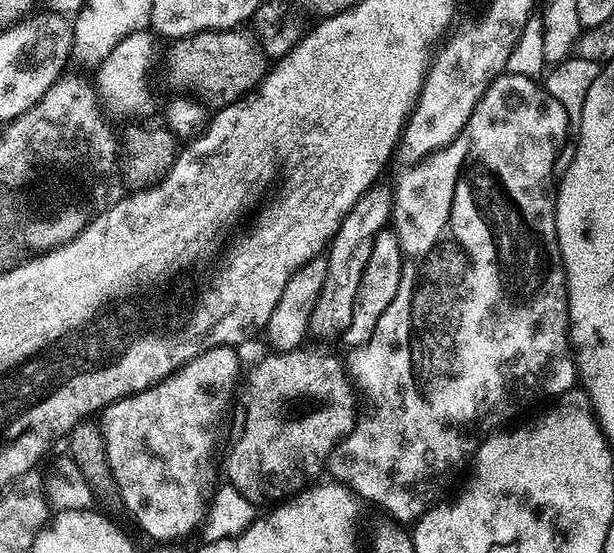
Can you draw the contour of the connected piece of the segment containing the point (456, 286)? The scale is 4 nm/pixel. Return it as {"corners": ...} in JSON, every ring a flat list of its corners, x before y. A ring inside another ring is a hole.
{"corners":[[505,71,502,75,493,80,484,90,480,102,476,102,476,106,472,110,472,114,468,118,464,130,460,130,458,137,456,137,447,148,442,148,438,152,431,152,429,156,423,158,418,164,409,165,409,167,403,171,406,173,399,178,398,184,395,183,393,185,394,214,392,217,392,224,397,231,400,250,402,251,400,286,396,290,396,298,392,298,388,310,384,310,384,314,380,314,380,322,376,322,376,330,372,330,372,338,368,338,366,344,351,347,349,349,350,357,348,355,345,357,344,363,349,371,350,378,353,380,355,389,357,389,361,399,364,401,364,411,359,415,354,429,348,433,345,440,340,441,334,448,328,461,328,472,334,475,331,477,333,477,337,483,345,484,347,488,353,489,353,491,357,493,359,499,364,501,367,505,375,504,376,507,383,508,383,510,394,519,392,521,397,522,399,525,413,525,432,507,435,501,443,495,441,492,449,486,450,479,452,479,465,464,467,467,467,465,471,463,474,453,477,452,478,447,480,447,482,441,485,440,487,436,491,435,495,430,501,429,503,426,514,422,509,422,509,420,516,419,525,408,530,408,533,404,540,403,541,400,548,399,547,401,549,401,551,398,563,396,569,388,575,387,576,381,578,380,578,365,574,362,574,353,570,347,570,305,566,297,566,271,562,265,562,255,560,254,558,235,556,234,556,214,554,213,554,198,556,195,556,172,554,176,554,167,558,164,558,151,561,150,562,143,566,140,566,130,568,131,570,127,571,125,566,116,564,107,561,106,556,98,552,98,552,96,546,92,545,87,543,87,535,77,521,76,520,74,512,74,511,72]]}

